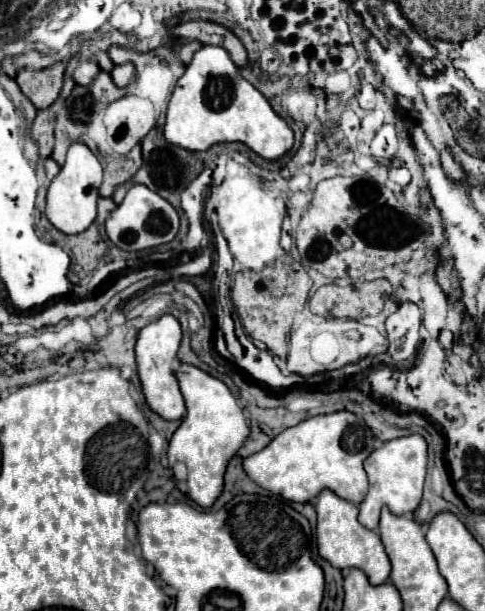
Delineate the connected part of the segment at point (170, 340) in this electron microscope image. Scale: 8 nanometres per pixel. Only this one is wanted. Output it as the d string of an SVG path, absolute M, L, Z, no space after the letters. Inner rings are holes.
M163 314L159 320L143 326L137 334L135 356L137 356L137 372L139 372L143 396L145 396L147 406L153 412L157 412L163 420L179 420L185 414L185 402L183 402L177 378L171 368L175 354L179 350L179 342L181 342L181 326L169 314Z

